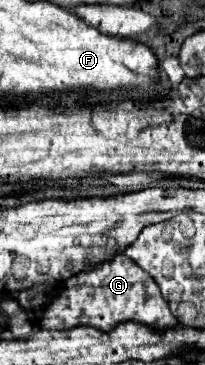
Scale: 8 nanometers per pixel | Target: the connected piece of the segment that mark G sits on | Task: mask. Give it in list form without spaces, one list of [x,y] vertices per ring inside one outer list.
[[[120,254],[112,262],[102,264],[96,270],[80,272],[68,278],[52,298],[48,308],[44,308],[40,328],[66,330],[78,324],[88,324],[104,332],[110,332],[114,326],[126,320],[136,320],[156,330],[168,330],[178,326],[176,318],[168,308],[168,302],[162,298],[160,288],[156,288],[152,276],[140,270],[138,264],[128,260],[128,256]]]

